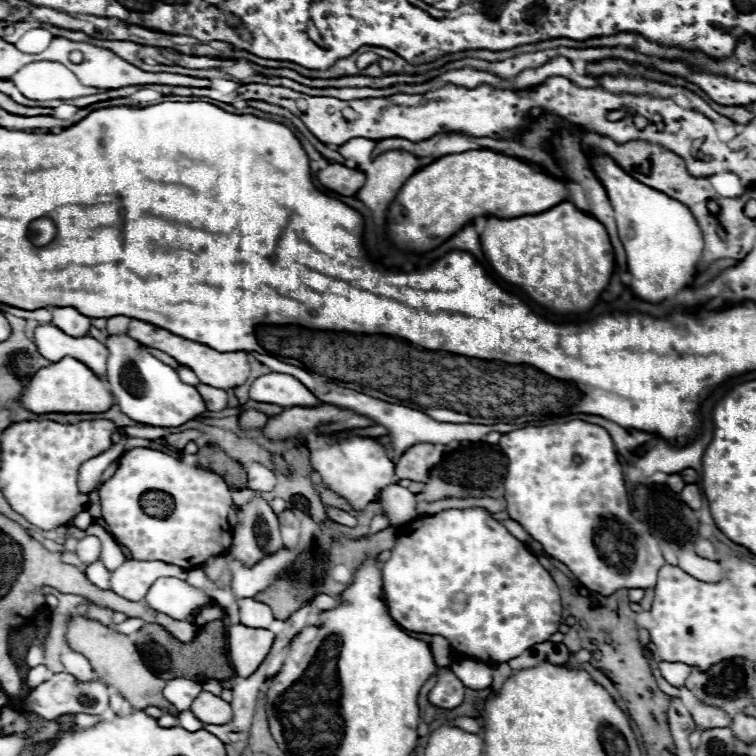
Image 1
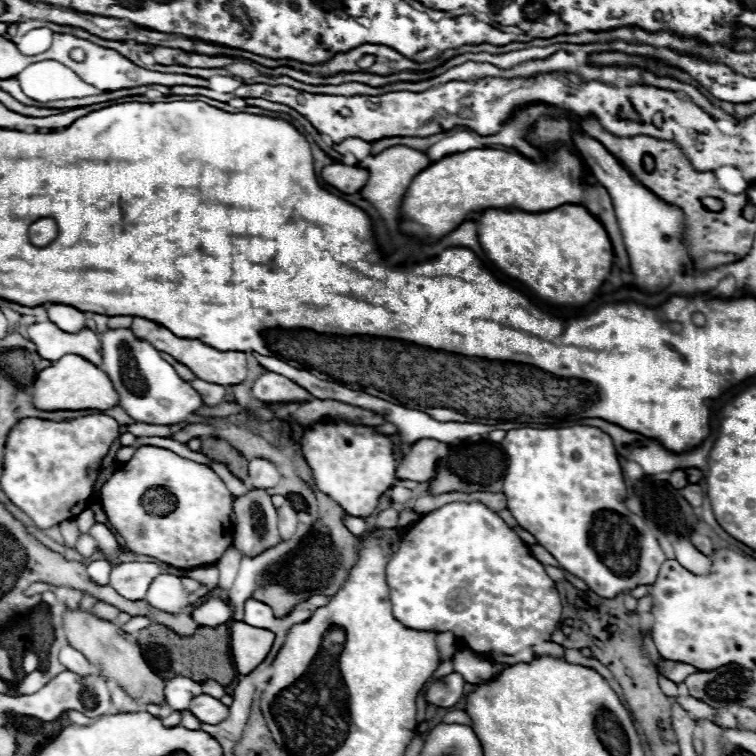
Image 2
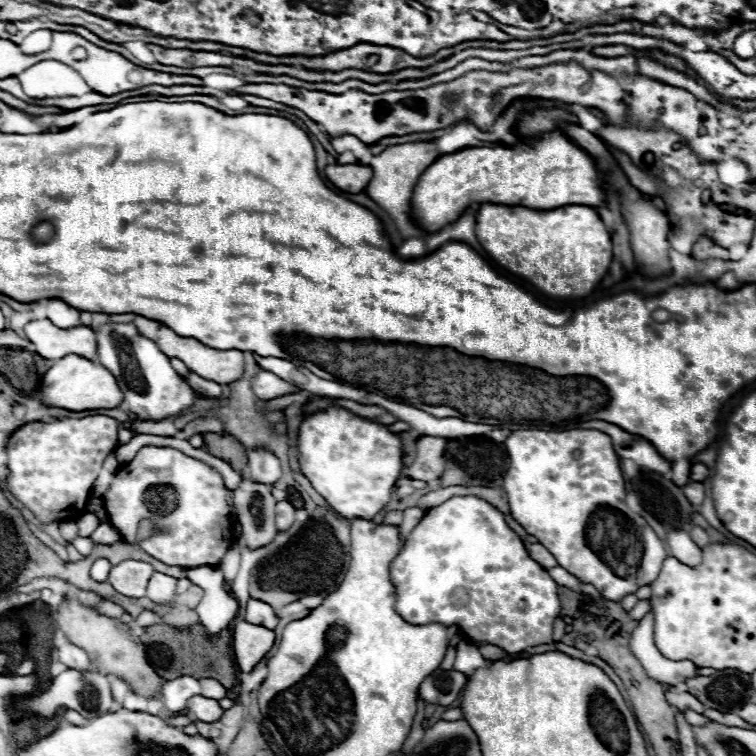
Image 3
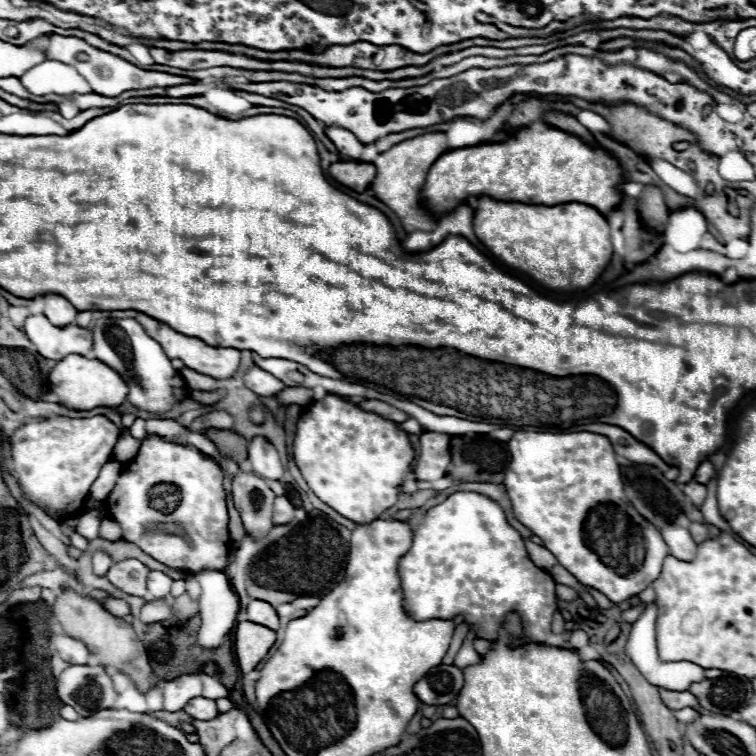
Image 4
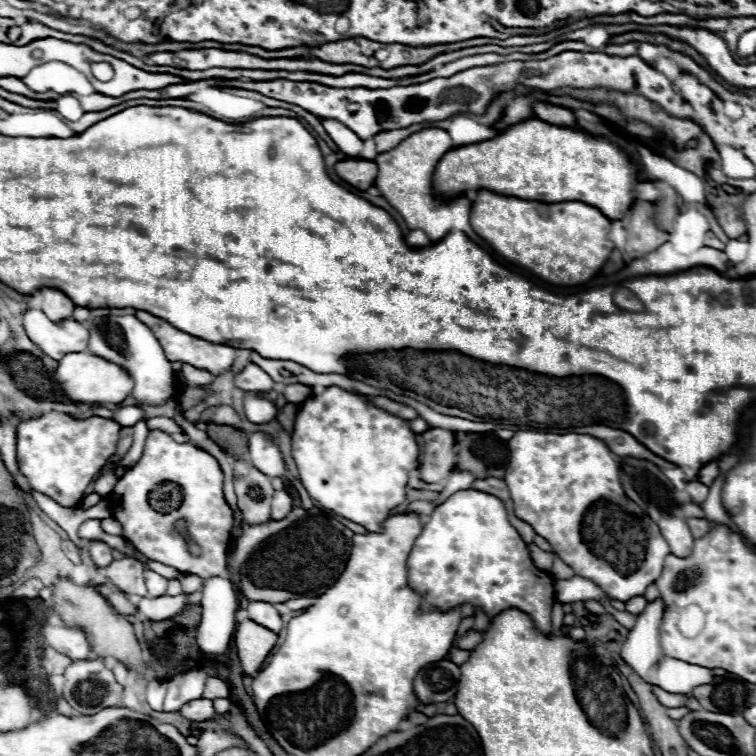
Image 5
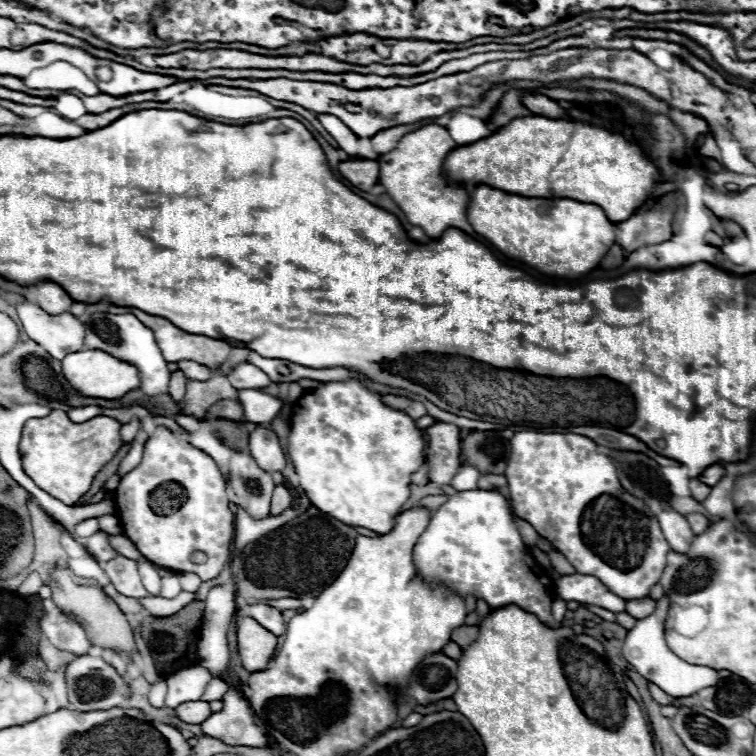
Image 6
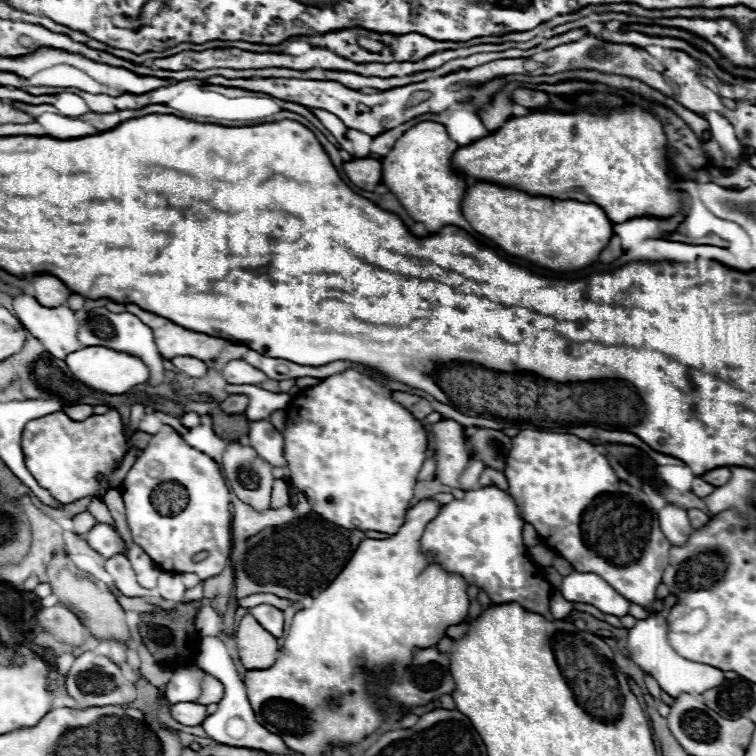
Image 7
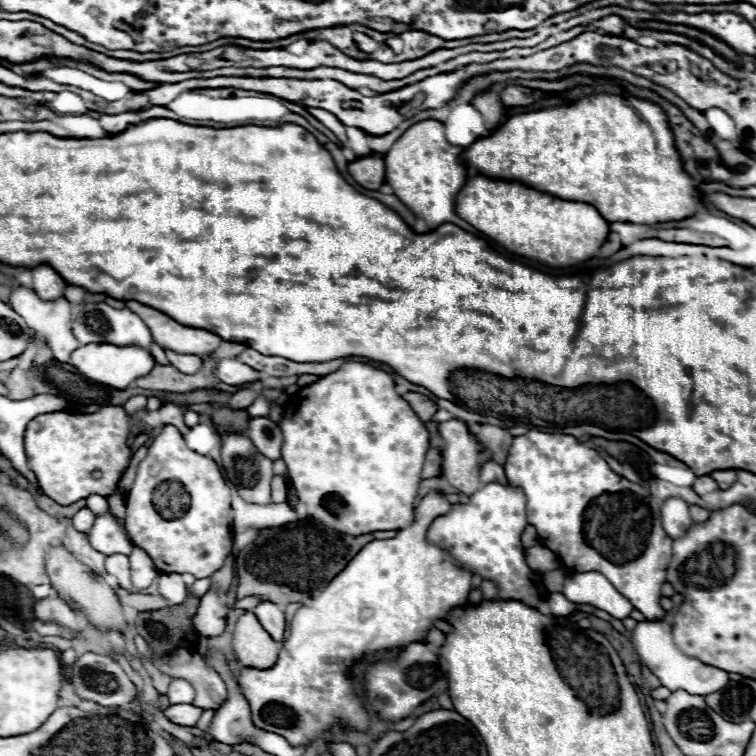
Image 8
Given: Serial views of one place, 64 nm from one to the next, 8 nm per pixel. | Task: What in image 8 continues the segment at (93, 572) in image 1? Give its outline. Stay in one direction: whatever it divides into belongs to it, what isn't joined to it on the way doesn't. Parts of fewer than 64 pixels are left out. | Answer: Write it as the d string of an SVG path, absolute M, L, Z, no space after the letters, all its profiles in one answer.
M108 512L106 516L96 518L92 530L88 532L88 540L92 544L92 548L96 548L98 552L112 556L112 554L130 554L132 552L132 542L124 536L120 524L116 522L116 518Z

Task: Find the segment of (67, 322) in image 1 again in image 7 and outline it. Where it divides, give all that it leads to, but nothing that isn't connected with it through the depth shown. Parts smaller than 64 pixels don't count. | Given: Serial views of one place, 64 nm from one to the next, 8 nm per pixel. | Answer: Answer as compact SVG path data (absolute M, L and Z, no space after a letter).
M38 274L38 276L34 276L34 288L36 288L34 298L42 306L48 306L48 308L66 306L68 296L70 296L70 290L58 278L54 278L50 274Z

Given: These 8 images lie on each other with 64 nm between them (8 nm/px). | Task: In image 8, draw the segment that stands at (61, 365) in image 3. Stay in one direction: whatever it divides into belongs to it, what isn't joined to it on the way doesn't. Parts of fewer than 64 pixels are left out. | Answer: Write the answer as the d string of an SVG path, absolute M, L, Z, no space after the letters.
M86 344L72 352L70 366L74 366L78 370L78 374L90 382L104 384L104 386L110 386L116 390L126 390L134 380L150 374L150 370L154 368L154 360L146 350L136 348L136 346L120 348L114 344Z

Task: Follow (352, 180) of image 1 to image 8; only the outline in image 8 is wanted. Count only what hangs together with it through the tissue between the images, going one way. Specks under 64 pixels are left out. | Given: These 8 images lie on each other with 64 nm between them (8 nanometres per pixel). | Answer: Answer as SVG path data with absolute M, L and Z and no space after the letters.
M358 158L348 164L350 176L368 190L378 190L384 184L384 160L382 158Z

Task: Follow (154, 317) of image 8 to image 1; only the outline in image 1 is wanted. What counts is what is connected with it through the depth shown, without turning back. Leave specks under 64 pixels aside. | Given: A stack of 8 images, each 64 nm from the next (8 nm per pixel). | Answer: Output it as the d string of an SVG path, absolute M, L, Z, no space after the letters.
M132 320L130 322L128 336L136 338L136 342L140 342L144 346L150 346L150 348L156 348L156 350L162 350L162 352L170 354L174 360L178 360L178 364L188 366L200 378L202 384L228 390L228 388L242 386L248 380L250 366L248 366L248 360L246 360L246 352L218 352L218 350L212 350L212 348L208 348L204 344L180 338L180 336L168 332L168 330L158 328L158 326L146 324L142 320Z

